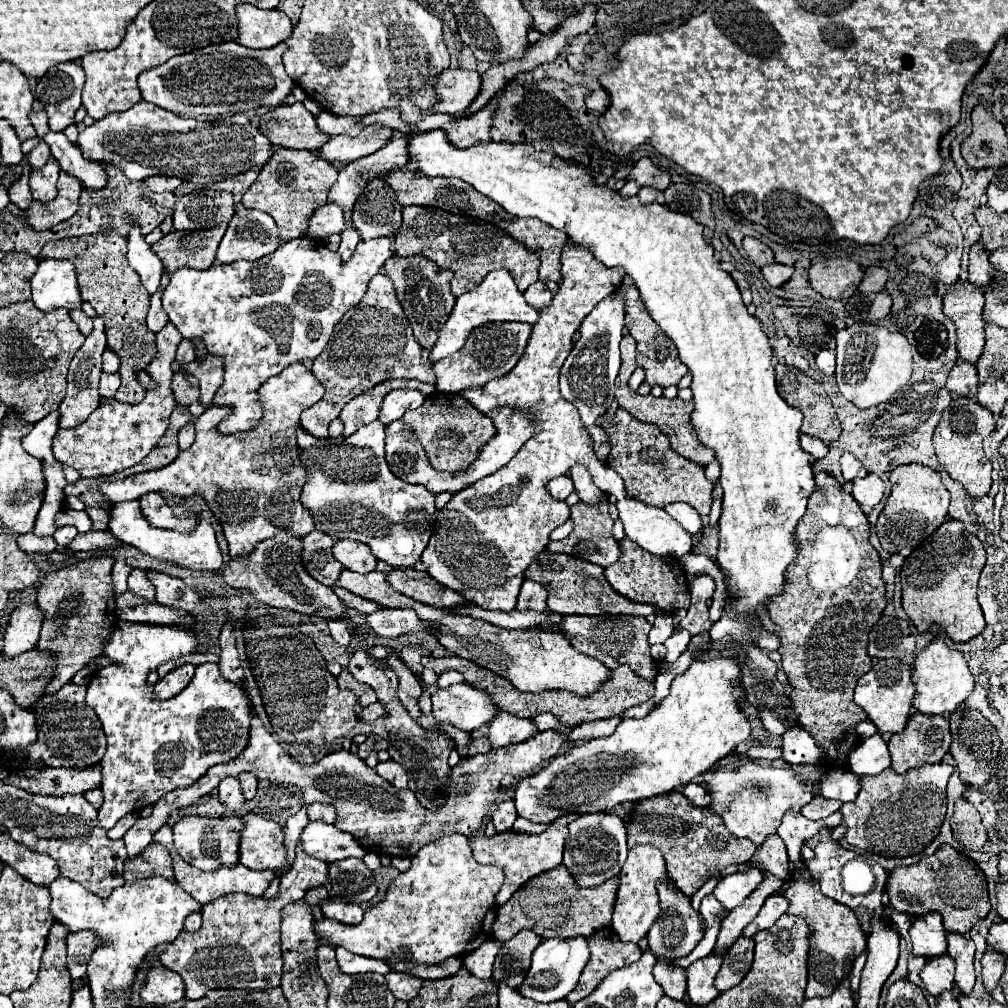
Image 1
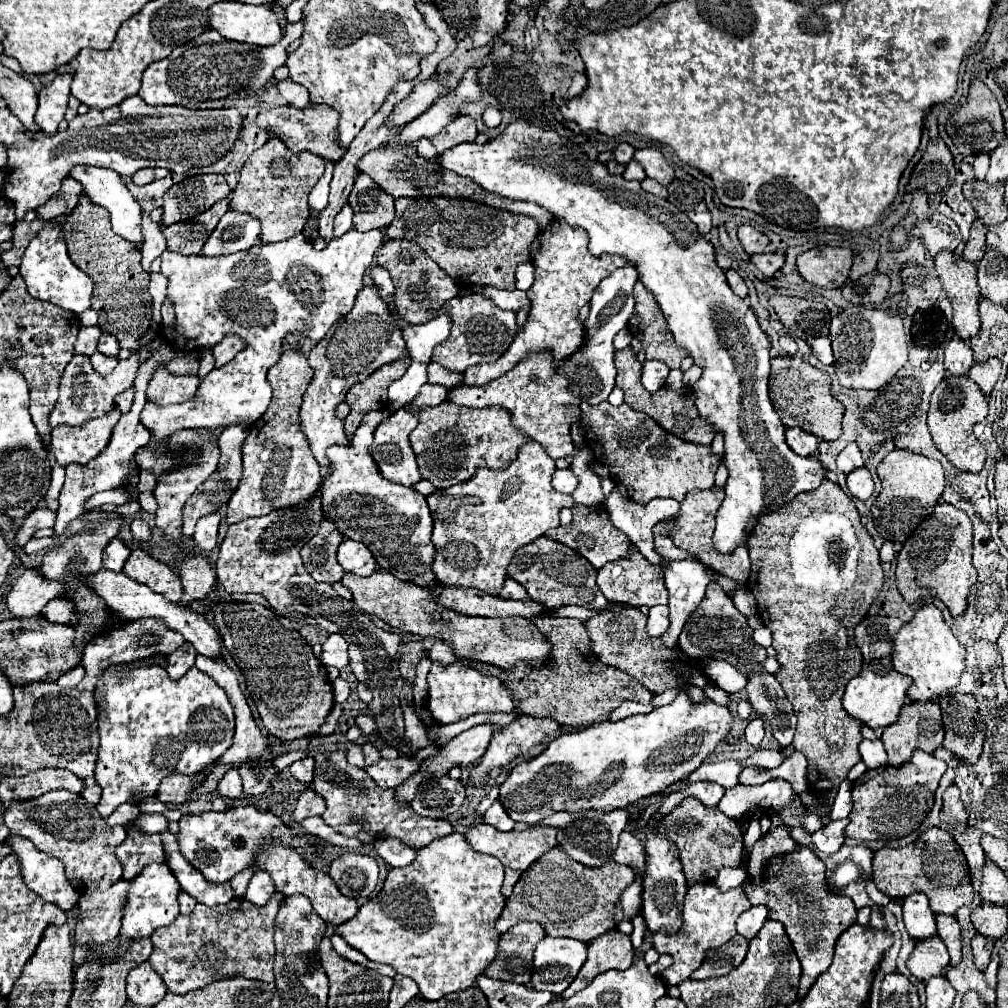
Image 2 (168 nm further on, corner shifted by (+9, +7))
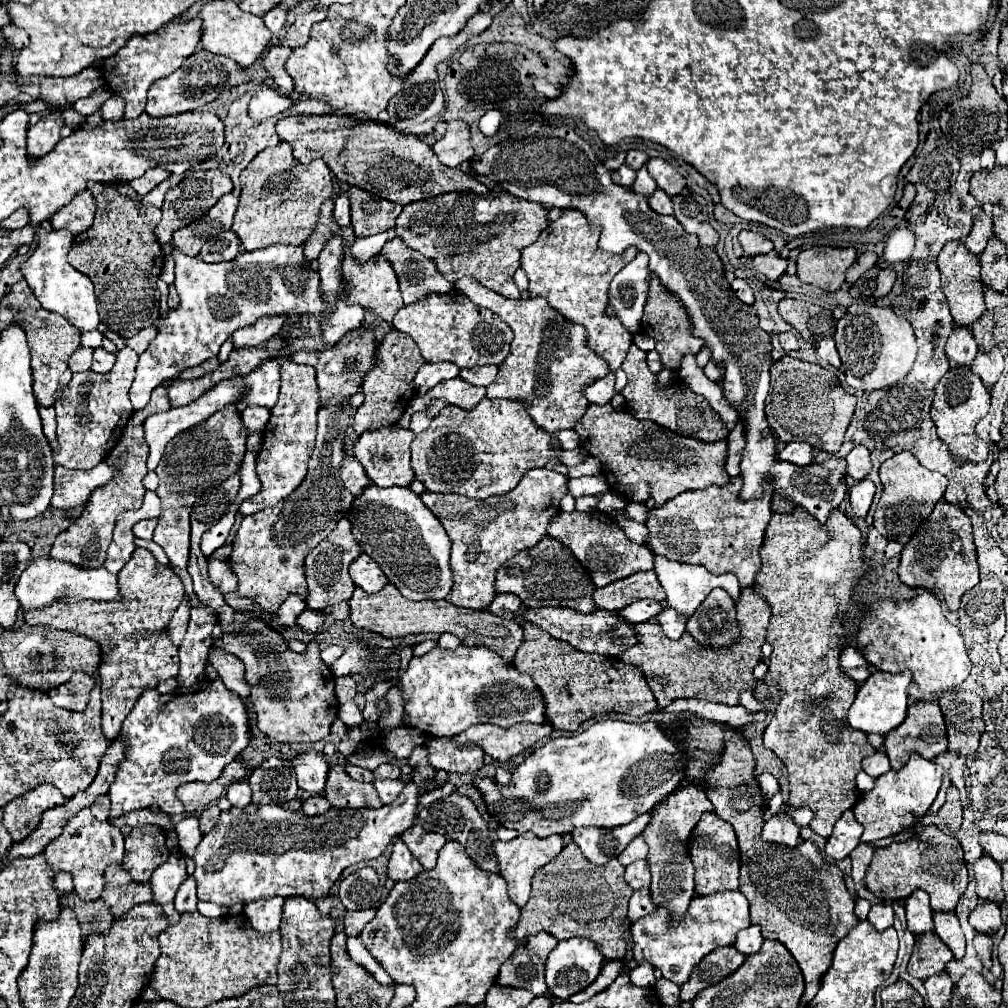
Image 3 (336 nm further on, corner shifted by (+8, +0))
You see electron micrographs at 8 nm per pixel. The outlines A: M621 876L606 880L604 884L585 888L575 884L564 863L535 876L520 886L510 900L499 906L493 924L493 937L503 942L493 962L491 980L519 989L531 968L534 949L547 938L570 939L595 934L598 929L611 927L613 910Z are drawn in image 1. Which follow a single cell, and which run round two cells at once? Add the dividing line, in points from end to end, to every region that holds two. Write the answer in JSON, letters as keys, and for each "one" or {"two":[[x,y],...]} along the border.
{"A":{"two":[[542,939],[534,931],[525,928],[520,929],[503,942]]}}

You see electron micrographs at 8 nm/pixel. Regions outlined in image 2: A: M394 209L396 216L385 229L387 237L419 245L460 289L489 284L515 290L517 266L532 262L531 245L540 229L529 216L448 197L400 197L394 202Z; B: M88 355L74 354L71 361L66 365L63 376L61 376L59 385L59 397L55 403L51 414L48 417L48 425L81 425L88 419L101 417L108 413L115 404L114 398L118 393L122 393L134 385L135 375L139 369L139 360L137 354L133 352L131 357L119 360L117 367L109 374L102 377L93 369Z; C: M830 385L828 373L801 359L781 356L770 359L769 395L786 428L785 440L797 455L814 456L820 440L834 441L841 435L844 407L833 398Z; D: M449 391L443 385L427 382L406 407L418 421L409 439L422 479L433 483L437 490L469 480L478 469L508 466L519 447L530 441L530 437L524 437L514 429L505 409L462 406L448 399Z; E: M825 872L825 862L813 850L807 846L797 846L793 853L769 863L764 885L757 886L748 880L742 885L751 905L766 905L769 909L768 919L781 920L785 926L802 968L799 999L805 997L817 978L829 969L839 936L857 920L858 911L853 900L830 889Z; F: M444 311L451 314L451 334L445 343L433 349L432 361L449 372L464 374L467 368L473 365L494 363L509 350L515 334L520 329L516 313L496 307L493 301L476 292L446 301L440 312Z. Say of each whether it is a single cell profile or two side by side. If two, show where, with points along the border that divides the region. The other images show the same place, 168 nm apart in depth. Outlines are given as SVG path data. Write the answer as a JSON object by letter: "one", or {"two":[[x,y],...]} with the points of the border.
{"A":"one","B":"one","C":{"two":[[786,428],[796,426],[802,430],[812,432],[820,439]]},"D":{"two":[[447,399],[433,405],[424,405],[422,407],[409,406]]},"E":"one","F":"one"}

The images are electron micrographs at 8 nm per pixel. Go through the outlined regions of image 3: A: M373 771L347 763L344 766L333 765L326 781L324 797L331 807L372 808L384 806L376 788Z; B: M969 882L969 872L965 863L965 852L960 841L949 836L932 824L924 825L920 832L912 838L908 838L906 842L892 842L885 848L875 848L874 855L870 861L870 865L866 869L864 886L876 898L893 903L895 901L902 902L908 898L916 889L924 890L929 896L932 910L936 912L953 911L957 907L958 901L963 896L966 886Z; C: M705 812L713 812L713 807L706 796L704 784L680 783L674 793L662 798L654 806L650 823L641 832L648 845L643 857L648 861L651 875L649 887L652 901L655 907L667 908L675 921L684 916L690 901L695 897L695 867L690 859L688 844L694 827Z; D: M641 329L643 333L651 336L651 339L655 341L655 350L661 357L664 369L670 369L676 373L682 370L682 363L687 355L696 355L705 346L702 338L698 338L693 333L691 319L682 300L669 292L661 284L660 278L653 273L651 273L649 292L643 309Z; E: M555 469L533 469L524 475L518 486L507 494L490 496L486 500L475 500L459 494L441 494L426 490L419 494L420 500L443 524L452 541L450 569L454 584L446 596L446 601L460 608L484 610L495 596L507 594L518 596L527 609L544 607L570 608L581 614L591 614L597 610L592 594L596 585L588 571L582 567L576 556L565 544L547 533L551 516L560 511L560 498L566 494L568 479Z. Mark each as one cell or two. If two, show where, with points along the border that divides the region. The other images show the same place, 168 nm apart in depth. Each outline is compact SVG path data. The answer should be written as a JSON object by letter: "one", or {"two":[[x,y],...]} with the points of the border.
{"A":{"two":[[345,767],[345,771],[354,779],[372,783]]},"B":"one","C":"one","D":"one","E":{"two":[[546,532],[534,545],[521,549],[511,555],[495,571],[493,590],[496,595]]}}

